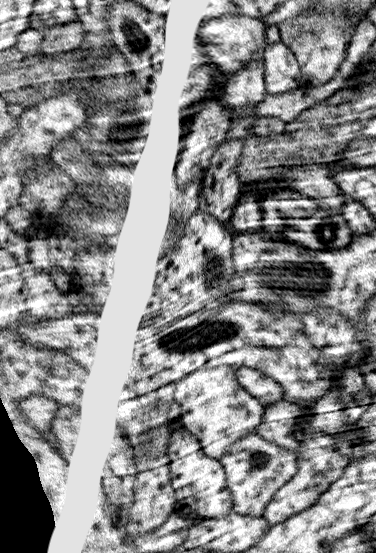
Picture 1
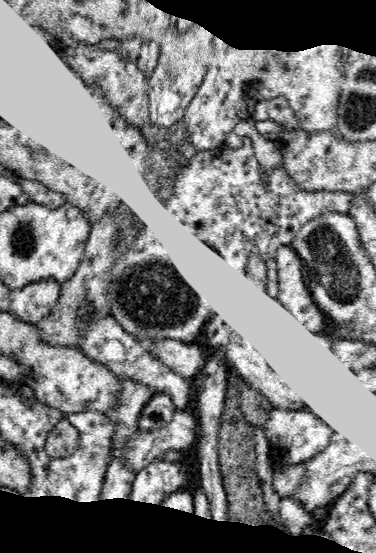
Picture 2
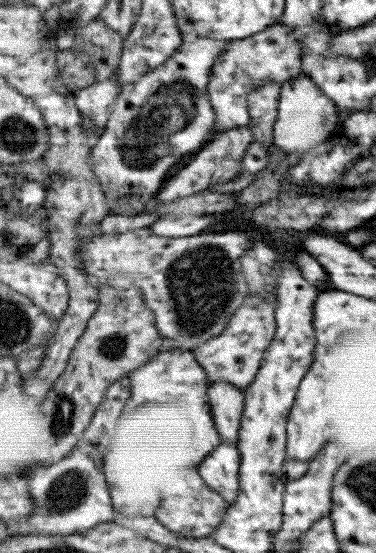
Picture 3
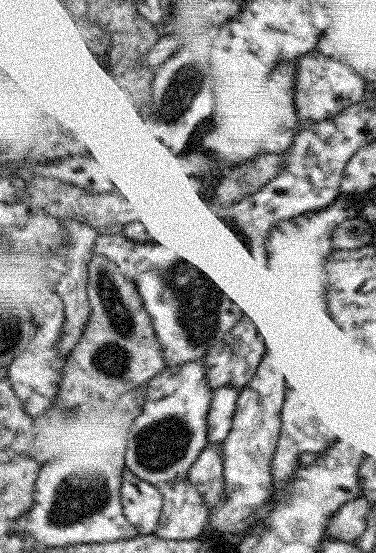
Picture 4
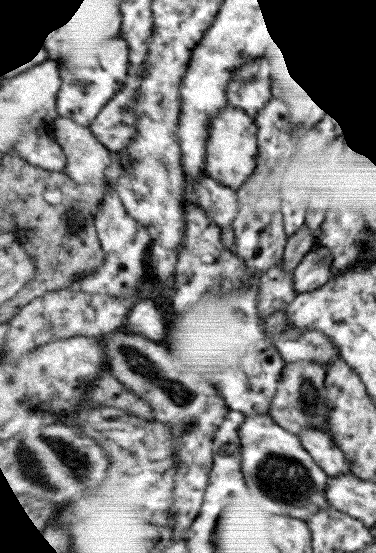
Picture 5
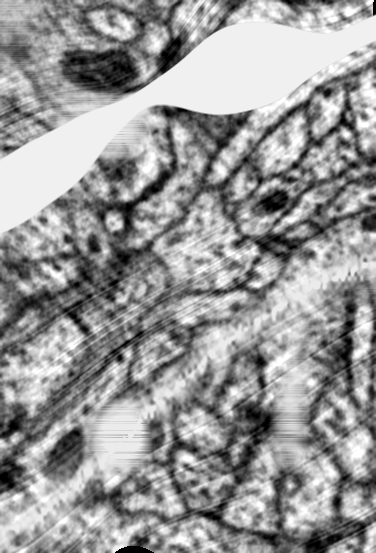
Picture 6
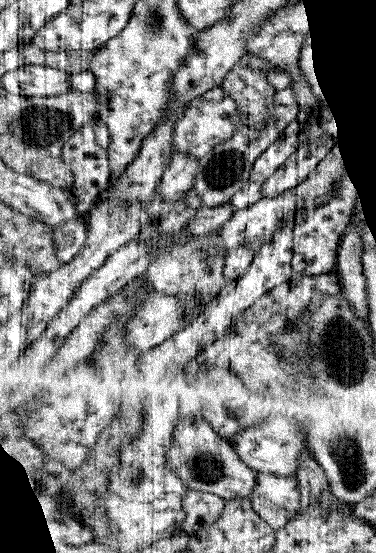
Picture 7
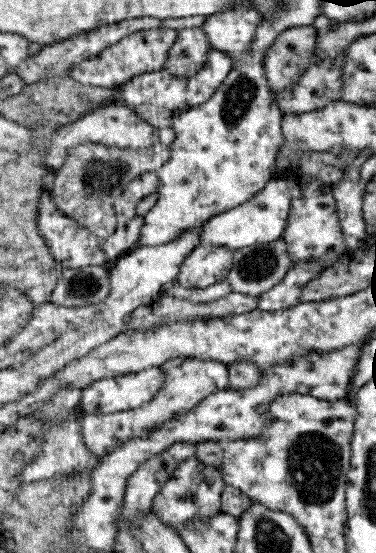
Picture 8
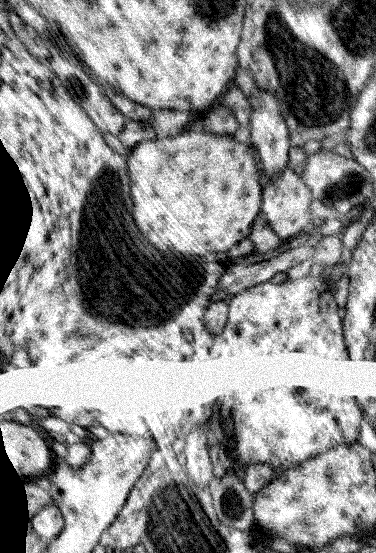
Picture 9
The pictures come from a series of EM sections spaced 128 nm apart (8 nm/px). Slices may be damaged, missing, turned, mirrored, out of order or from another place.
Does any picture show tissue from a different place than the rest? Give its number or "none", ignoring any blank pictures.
9

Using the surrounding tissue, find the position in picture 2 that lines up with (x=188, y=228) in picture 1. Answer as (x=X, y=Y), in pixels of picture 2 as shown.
(x=256, y=254)

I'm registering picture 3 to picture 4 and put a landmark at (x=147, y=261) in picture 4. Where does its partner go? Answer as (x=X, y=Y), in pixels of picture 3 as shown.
(x=155, y=258)

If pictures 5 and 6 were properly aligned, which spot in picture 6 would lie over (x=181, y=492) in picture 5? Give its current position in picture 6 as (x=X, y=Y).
(x=47, y=399)

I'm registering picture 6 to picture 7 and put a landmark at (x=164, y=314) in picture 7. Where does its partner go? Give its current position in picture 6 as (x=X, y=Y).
(x=159, y=314)

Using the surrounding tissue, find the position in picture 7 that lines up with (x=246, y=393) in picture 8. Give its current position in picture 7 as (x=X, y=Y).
(x=239, y=298)

